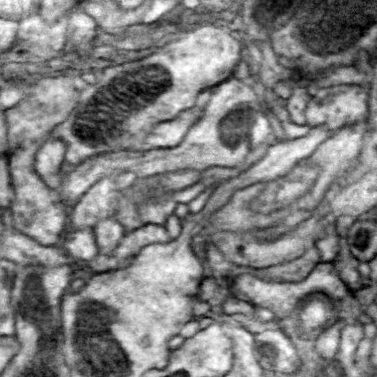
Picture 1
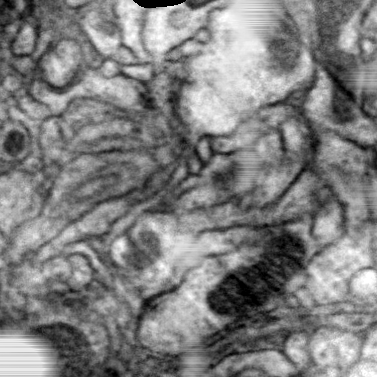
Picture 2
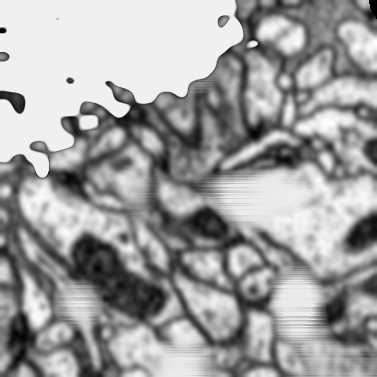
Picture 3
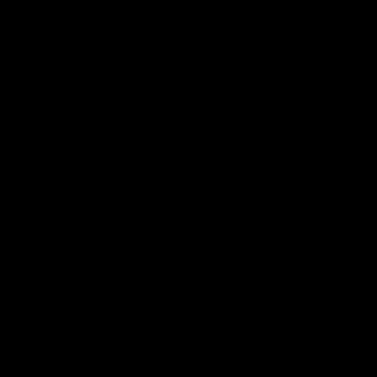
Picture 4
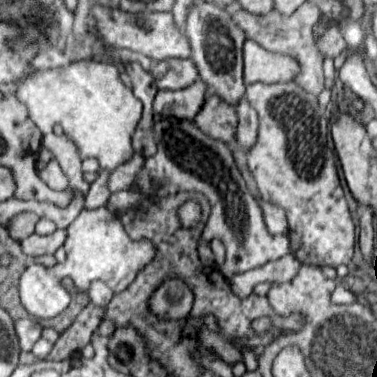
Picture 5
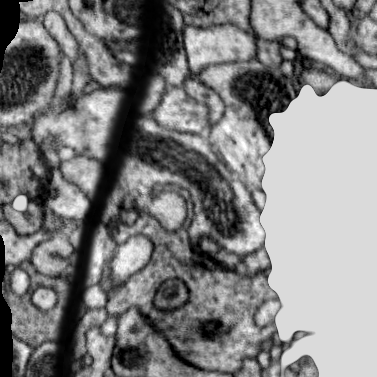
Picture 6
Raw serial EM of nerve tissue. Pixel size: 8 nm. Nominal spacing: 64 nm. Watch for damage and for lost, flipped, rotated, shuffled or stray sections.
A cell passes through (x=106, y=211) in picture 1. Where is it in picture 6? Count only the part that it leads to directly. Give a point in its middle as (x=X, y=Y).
(x=181, y=113)

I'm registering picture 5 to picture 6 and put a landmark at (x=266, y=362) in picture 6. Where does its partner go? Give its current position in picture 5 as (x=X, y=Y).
(x=243, y=376)

